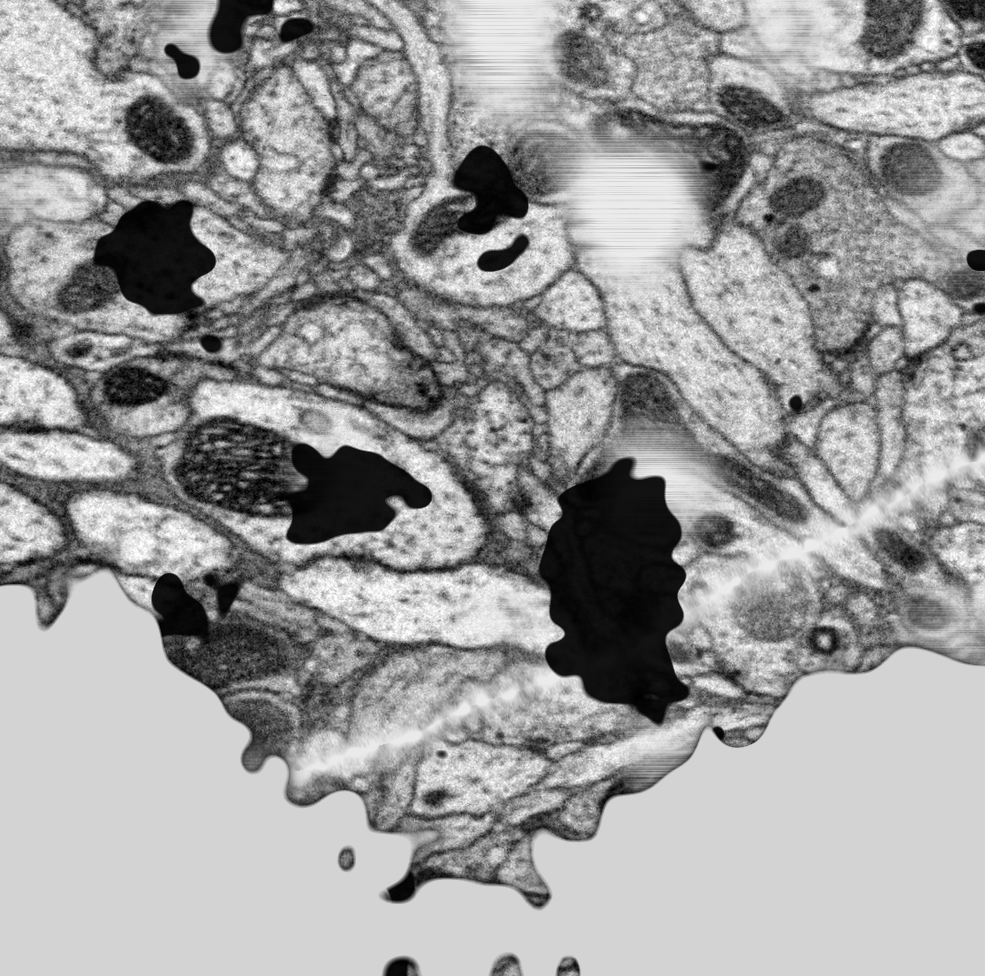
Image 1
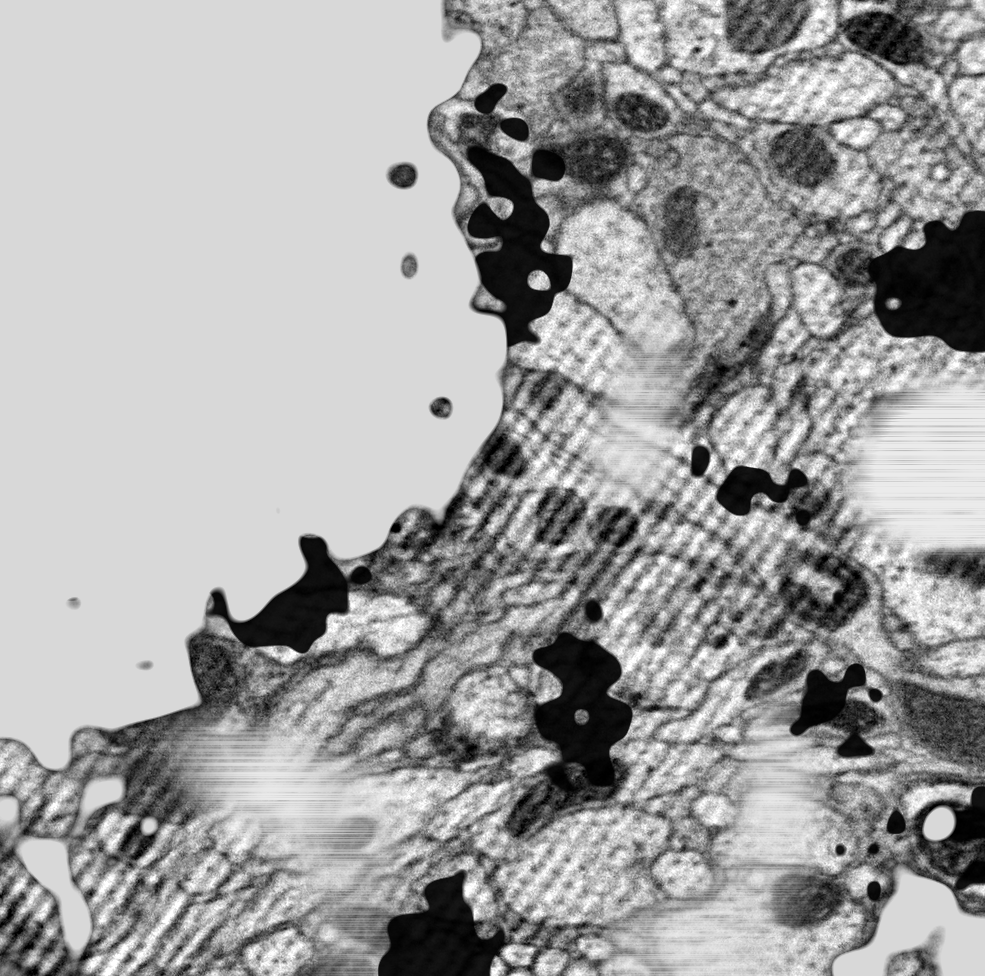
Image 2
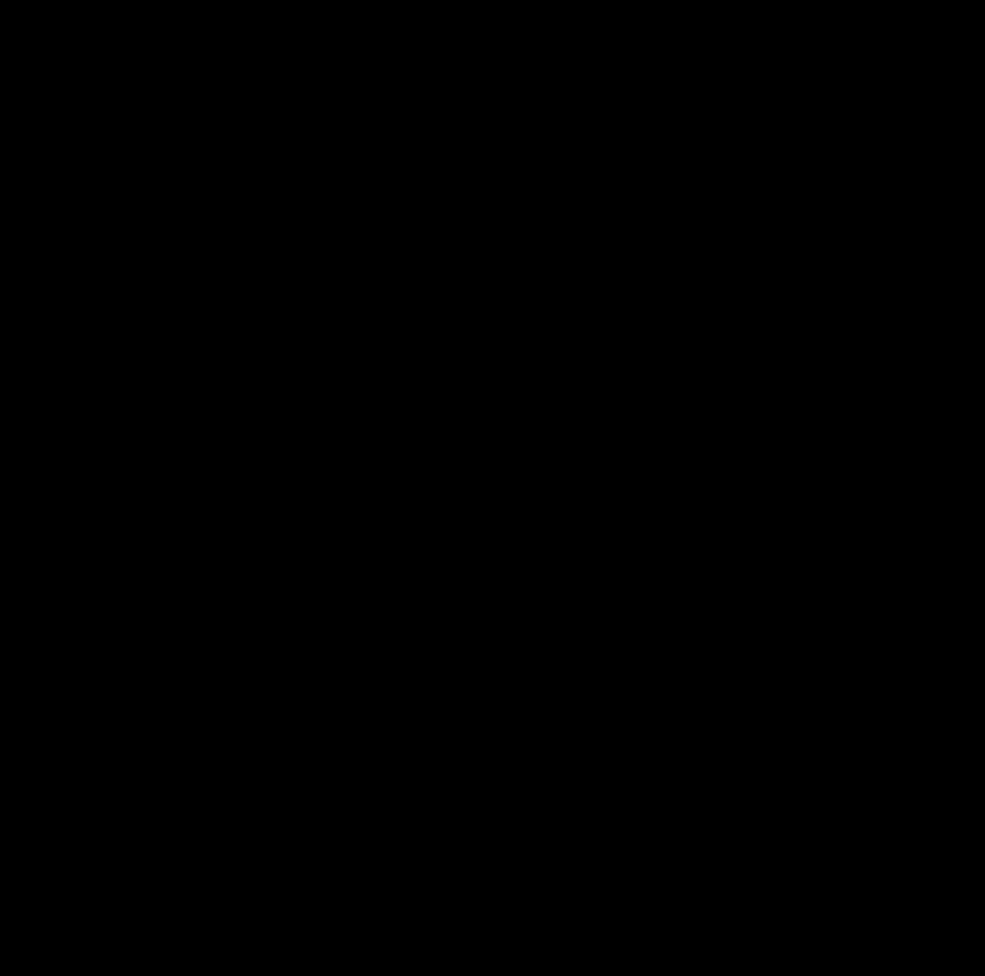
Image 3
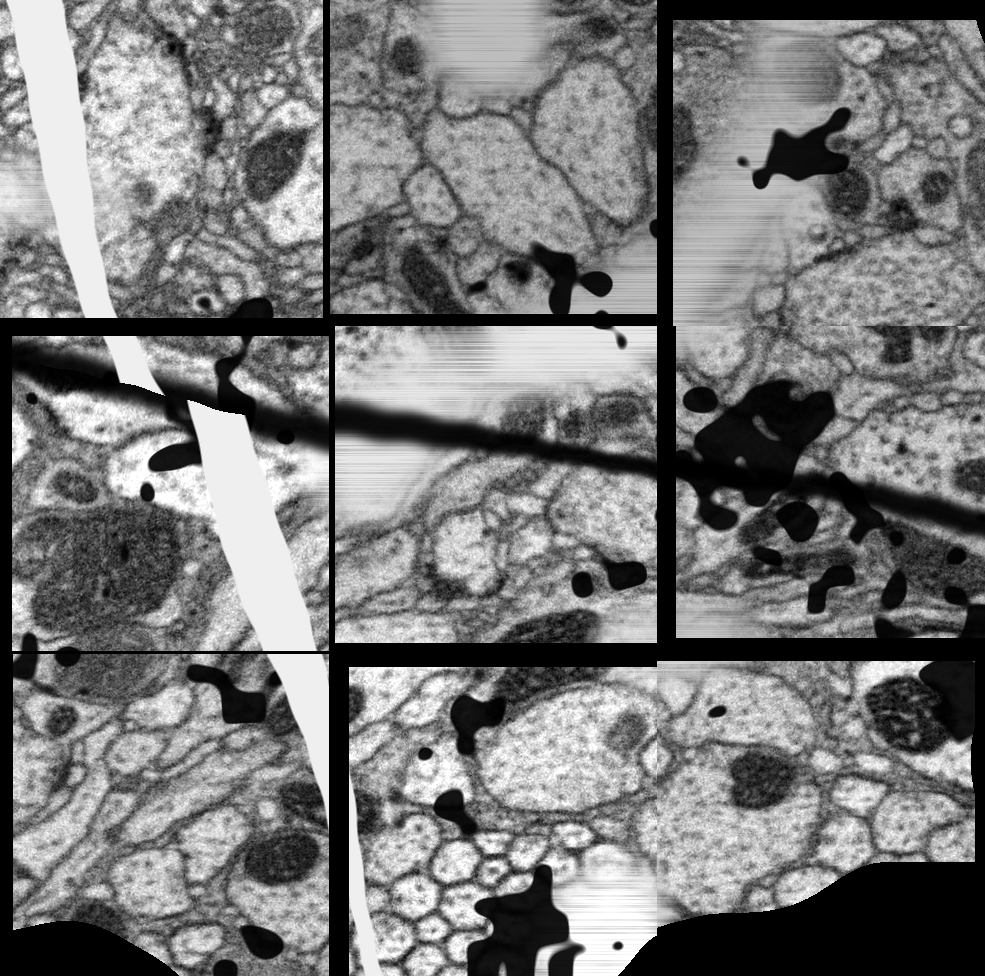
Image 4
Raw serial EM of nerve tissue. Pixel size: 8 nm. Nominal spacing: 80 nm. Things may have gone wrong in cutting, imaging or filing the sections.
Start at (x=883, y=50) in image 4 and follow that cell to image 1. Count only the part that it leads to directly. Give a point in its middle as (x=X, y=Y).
(x=966, y=147)

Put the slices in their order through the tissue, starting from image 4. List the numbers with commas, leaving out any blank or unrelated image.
4, 2, 1

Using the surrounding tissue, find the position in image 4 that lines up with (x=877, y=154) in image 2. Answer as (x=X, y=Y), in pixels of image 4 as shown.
(x=872, y=69)

